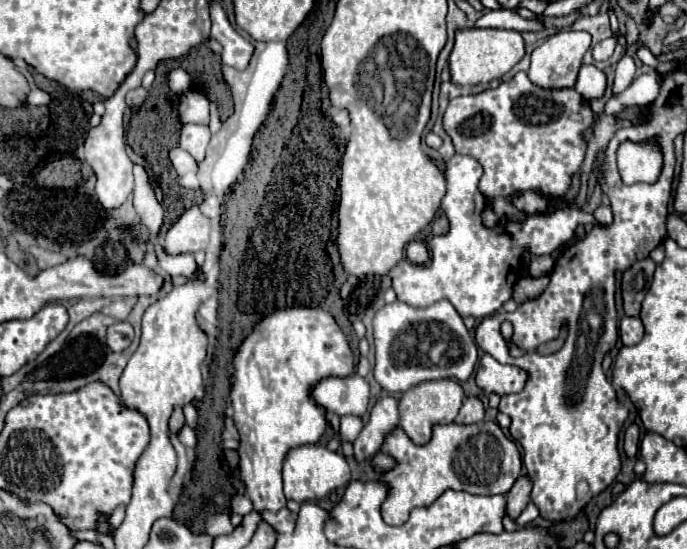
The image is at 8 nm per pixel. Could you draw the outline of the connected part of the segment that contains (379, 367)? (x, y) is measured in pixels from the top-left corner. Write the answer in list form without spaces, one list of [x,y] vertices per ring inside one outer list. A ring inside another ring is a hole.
[[[446,299],[418,309],[402,301],[384,305],[374,317],[376,367],[374,377],[388,393],[404,393],[422,381],[466,381],[478,361],[478,345],[464,327],[462,317]]]

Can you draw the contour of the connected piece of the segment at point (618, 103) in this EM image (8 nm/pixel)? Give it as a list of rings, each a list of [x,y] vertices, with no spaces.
[[[650,73],[650,75],[640,75],[638,79],[634,79],[634,85],[630,85],[626,91],[622,91],[620,95],[612,97],[606,103],[606,115],[608,113],[618,113],[626,107],[632,105],[650,105],[656,95],[660,91],[660,75],[658,73]]]

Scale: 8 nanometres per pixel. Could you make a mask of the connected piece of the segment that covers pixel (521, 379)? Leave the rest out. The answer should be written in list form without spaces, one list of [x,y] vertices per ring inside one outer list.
[[[484,355],[478,363],[476,371],[476,385],[486,393],[498,393],[498,395],[508,395],[508,393],[518,393],[524,389],[528,375],[514,365],[502,365],[498,363],[492,355]]]

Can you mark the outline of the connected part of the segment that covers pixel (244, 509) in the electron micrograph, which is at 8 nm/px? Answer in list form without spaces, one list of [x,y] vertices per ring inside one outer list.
[[[236,495],[232,497],[232,511],[238,515],[248,515],[248,511],[252,511],[252,501],[246,495]]]

